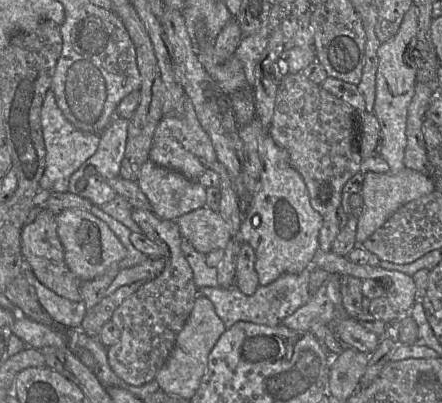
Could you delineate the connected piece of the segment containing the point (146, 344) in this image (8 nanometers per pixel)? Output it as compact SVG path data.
M136 207L132 208L131 216L142 232L162 249L165 268L157 277L146 281L114 310L111 321L119 328L121 336L117 343L107 347L107 357L110 367L120 379L127 384L141 386L155 378L170 356L178 334L183 329L192 312L195 299L198 296L198 290L194 282L192 268L181 249L182 237L176 221L159 218L151 211Z

